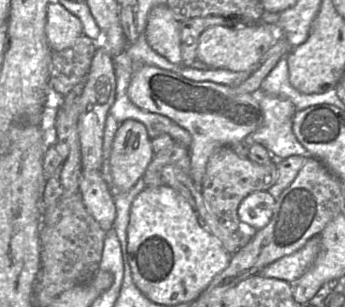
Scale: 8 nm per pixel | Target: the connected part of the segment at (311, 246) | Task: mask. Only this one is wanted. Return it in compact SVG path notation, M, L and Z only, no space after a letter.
M314 236L297 252L265 266L258 274L289 283L301 277L314 263L320 248L320 236Z

